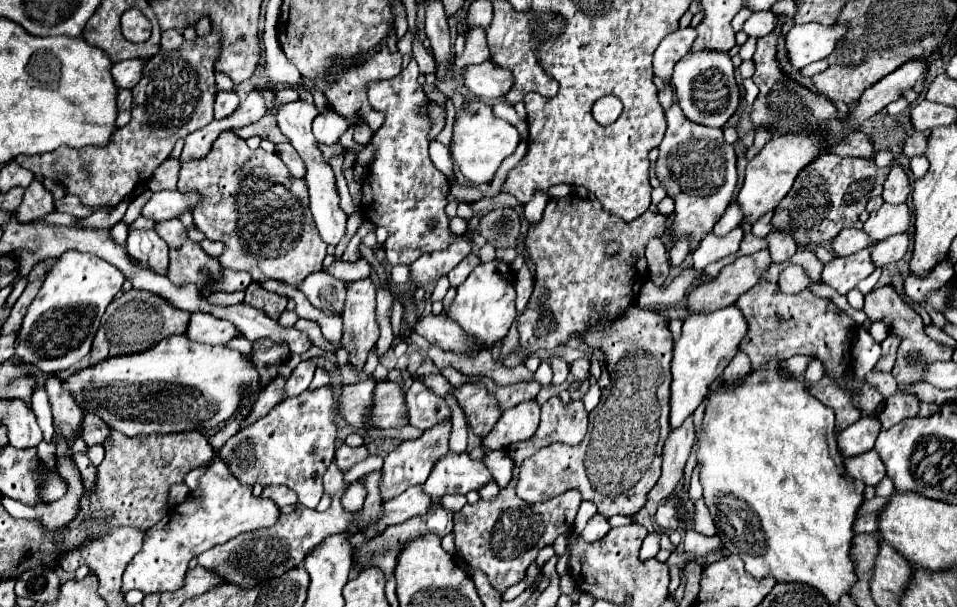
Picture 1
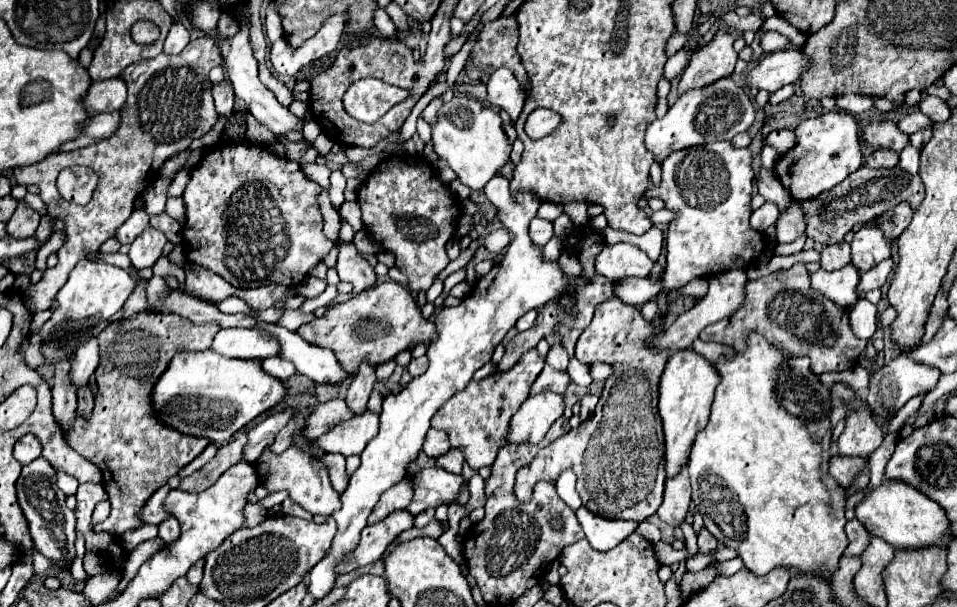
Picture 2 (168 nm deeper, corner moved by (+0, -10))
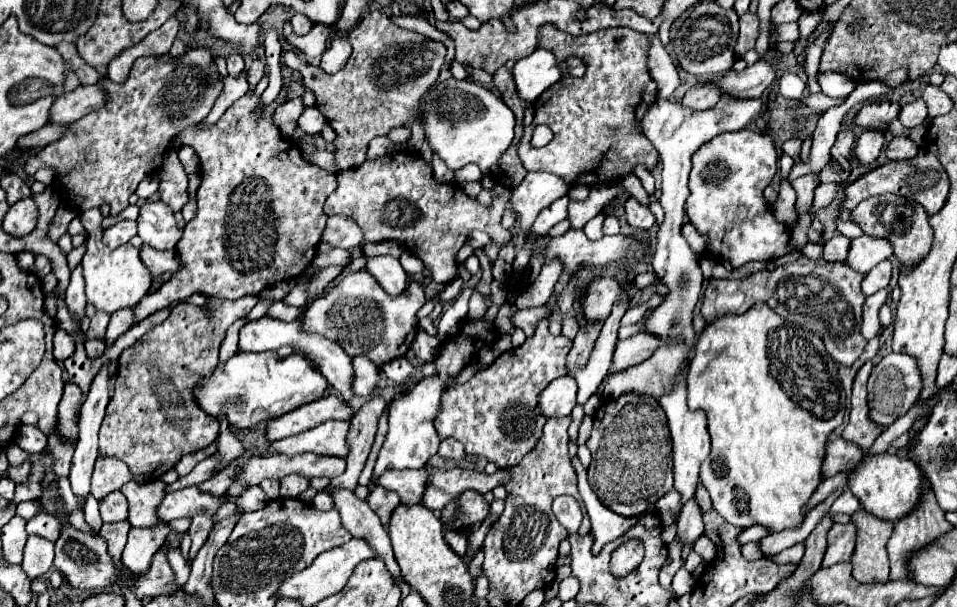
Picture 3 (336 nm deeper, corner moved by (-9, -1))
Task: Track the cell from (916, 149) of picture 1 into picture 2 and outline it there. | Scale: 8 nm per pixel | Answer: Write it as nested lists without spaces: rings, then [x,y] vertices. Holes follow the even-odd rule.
[[[876,122],[864,128],[862,138],[874,146],[882,146],[888,150],[894,150],[896,154],[900,154],[908,144],[910,138],[898,130],[898,126],[894,122]]]

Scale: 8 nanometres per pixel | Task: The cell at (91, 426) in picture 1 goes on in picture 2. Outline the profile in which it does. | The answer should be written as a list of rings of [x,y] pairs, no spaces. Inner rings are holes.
[[[86,386],[86,388],[82,388],[82,392],[78,392],[78,416],[88,420],[92,416],[92,408],[94,408],[94,394]]]

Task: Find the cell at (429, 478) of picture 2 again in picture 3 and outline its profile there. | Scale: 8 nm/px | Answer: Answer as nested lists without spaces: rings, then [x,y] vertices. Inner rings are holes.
[[[403,469],[403,471],[385,471],[383,475],[375,477],[375,483],[387,491],[395,491],[405,505],[421,503],[427,471],[425,469]]]

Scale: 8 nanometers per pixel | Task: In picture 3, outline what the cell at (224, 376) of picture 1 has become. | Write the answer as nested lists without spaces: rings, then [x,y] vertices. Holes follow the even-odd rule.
[[[275,351],[265,353],[235,353],[225,365],[217,365],[211,379],[203,379],[195,389],[197,403],[203,411],[217,417],[225,415],[231,425],[247,429],[259,421],[277,419],[301,405],[313,403],[323,397],[327,379],[319,367],[303,353],[279,357]]]

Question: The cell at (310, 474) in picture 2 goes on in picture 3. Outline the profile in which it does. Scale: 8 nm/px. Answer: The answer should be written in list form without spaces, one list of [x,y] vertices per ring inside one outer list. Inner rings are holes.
[[[337,489],[331,493],[333,501],[335,501],[335,509],[341,515],[343,527],[359,539],[365,539],[371,549],[375,551],[375,557],[381,557],[385,561],[387,571],[391,573],[393,579],[403,581],[401,569],[393,557],[393,549],[391,549],[391,541],[387,535],[387,527],[381,525],[379,517],[367,507],[365,501],[359,501],[355,497],[353,491],[347,489]]]

